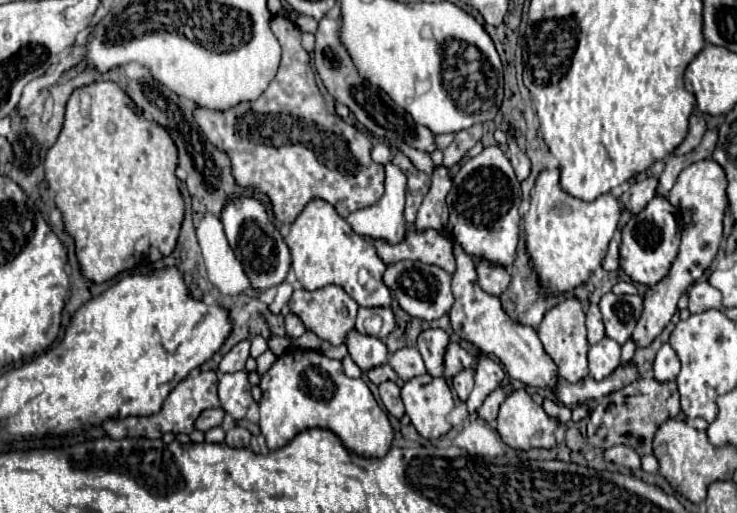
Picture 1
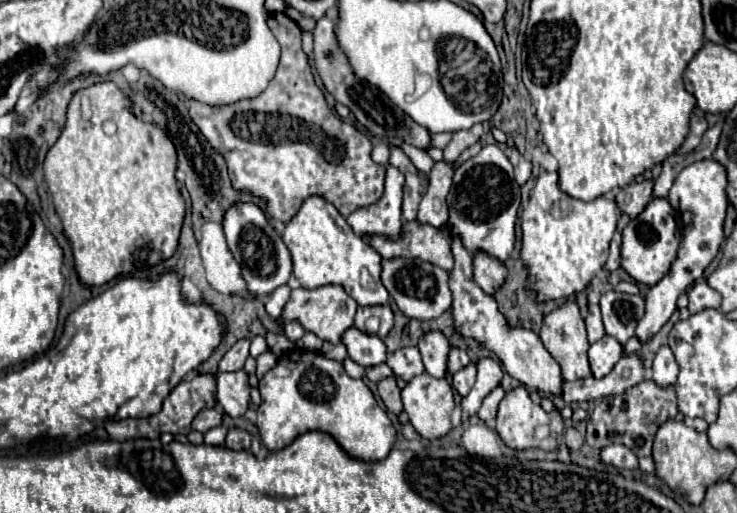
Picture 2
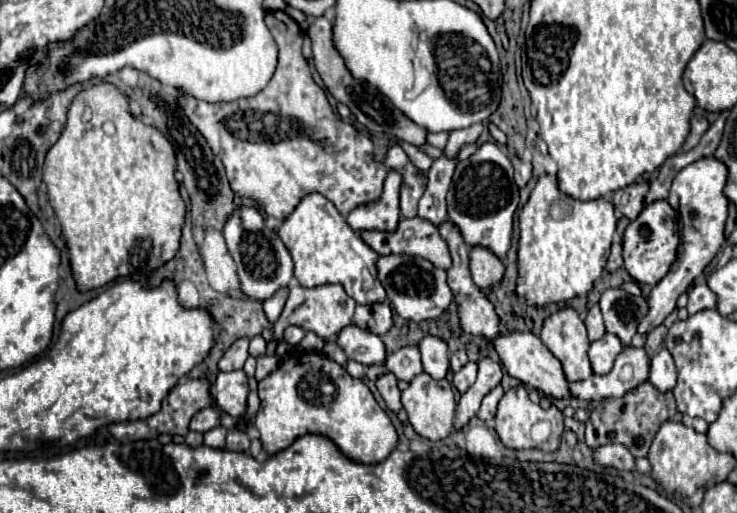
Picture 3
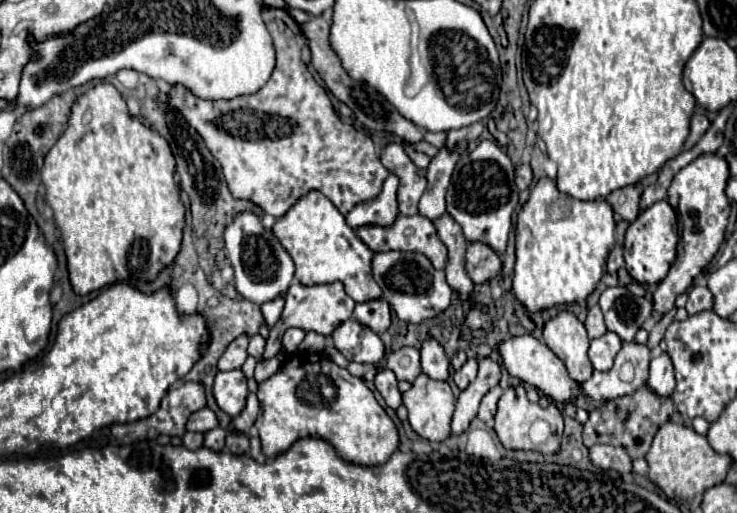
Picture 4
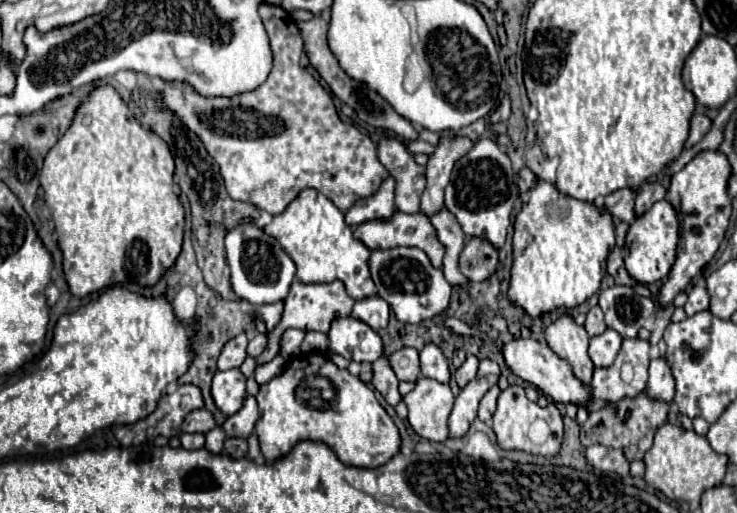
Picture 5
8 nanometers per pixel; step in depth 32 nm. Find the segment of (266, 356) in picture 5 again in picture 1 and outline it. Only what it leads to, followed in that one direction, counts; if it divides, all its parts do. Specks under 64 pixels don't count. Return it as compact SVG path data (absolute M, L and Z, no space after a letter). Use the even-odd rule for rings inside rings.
M324 286L314 292L298 288L292 292L292 298L288 302L288 312L296 314L306 326L306 330L314 332L316 336L320 336L322 340L328 340L334 346L344 344L344 336L354 328L356 310L358 310L358 304L340 286Z

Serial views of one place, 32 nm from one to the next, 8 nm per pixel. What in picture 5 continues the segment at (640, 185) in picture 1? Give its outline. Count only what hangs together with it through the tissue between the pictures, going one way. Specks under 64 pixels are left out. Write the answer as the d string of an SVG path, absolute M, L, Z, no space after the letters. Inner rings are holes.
M622 188L616 190L614 194L608 194L602 198L602 206L606 208L606 212L622 222L632 222L634 220L634 212L632 212L632 200L636 198L636 192L632 192L630 188Z

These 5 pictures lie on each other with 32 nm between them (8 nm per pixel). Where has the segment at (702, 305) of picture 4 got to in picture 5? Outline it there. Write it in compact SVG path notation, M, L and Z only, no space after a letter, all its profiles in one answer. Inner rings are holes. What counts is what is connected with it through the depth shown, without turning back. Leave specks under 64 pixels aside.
M694 286L688 294L686 304L684 304L684 312L686 312L686 316L694 316L696 312L708 310L708 304L710 304L710 296L708 296L706 288L704 286Z

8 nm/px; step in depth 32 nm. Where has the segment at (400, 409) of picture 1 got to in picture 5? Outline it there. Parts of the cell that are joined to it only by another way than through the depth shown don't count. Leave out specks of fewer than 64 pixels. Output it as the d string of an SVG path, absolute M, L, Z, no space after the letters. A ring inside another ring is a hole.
M380 356L376 362L372 362L372 386L384 396L384 400L390 406L396 406L402 400L398 392L398 378L390 368L390 362L386 356Z

